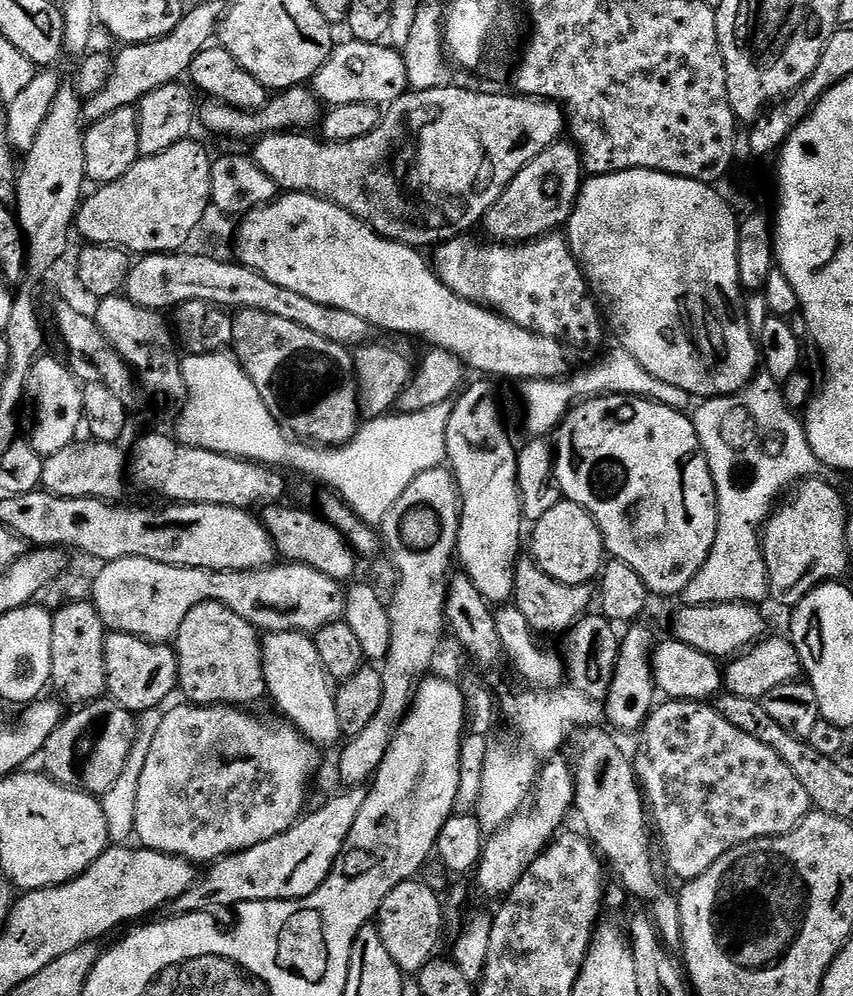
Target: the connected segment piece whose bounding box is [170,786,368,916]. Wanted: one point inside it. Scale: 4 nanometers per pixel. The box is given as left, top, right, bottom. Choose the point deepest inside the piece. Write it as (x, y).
(290, 866)

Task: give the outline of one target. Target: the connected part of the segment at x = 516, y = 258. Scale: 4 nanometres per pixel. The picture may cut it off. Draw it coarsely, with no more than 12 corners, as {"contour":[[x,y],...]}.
{"contour":[[560,234],[435,245],[454,294],[596,348],[602,313]]}

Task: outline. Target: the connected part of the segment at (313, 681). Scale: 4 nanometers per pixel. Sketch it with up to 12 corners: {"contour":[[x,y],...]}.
{"contour":[[270,632],[270,700],[311,744],[342,737],[334,684],[303,632]]}

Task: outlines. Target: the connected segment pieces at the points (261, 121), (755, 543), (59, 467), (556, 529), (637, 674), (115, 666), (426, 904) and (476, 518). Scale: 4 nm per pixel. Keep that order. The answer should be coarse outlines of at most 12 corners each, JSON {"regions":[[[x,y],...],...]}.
{"regions":[[[307,87],[273,95],[257,112],[204,102],[198,120],[232,140],[312,130],[322,104]],[[773,376],[691,413],[716,537],[682,600],[767,601],[762,529],[822,465]],[[85,439],[44,457],[43,491],[123,501],[126,452]],[[561,499],[531,525],[530,555],[560,584],[606,563],[588,513]],[[644,622],[623,633],[602,701],[617,733],[643,729],[658,700],[654,639]],[[104,638],[107,695],[133,714],[178,688],[175,647]],[[420,878],[386,894],[375,925],[390,958],[419,974],[444,932],[441,893]],[[495,390],[452,404],[456,556],[489,605],[522,552],[518,448]]]}

